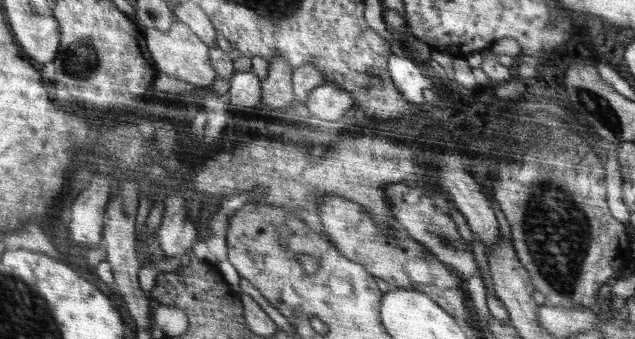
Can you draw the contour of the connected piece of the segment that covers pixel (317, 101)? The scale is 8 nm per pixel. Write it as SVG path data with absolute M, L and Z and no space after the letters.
M325 82L309 92L305 100L306 108L314 120L334 122L342 118L346 111L352 111L355 98L351 92L337 84Z

